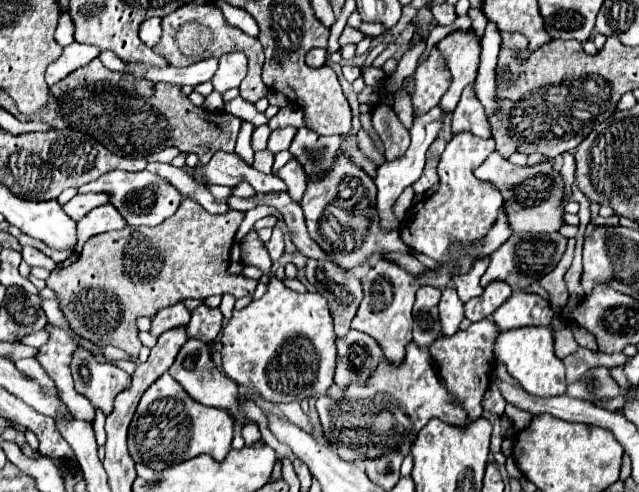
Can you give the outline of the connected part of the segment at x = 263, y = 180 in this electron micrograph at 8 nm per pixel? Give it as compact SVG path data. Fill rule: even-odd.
M216 151L216 155L212 155L212 159L204 167L200 167L200 177L206 185L238 185L246 181L258 193L286 191L285 186L277 186L278 180L270 180L274 179L273 174L260 173L236 153L226 151Z

